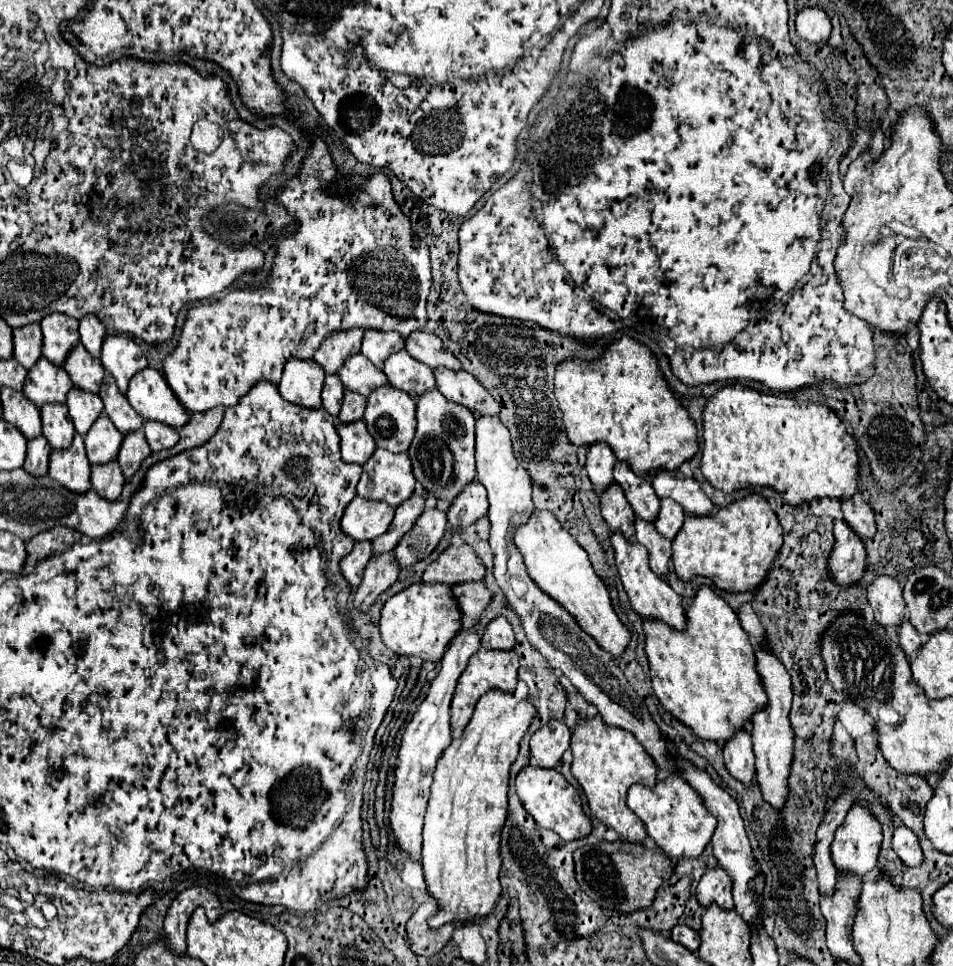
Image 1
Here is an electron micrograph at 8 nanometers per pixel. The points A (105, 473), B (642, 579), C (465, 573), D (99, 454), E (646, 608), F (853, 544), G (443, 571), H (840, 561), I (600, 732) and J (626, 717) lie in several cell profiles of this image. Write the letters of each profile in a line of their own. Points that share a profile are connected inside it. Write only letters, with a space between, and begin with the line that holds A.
A
B E
C G
D
F H
I
J

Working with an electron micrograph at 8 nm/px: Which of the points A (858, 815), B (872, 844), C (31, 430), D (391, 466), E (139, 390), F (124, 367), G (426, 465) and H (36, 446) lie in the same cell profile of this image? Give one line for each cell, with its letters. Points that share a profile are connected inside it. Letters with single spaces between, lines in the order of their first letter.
A B
C
D
E
F
G
H

